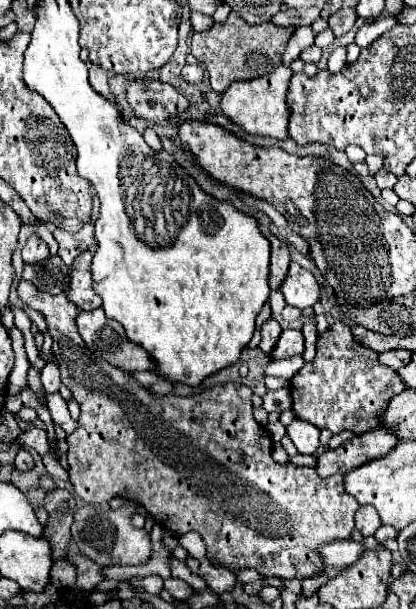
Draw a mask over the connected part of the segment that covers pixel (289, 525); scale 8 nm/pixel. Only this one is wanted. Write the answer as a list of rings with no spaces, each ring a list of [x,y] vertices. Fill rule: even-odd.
[[[20,280],[16,290],[26,306],[44,316],[54,340],[52,350],[58,358],[60,378],[80,404],[78,426],[66,436],[66,442],[70,482],[84,502],[104,504],[116,496],[134,500],[172,536],[198,532],[206,544],[208,562],[232,572],[254,568],[268,578],[306,580],[328,570],[320,548],[336,540],[352,538],[358,502],[344,492],[344,480],[340,474],[320,478],[314,468],[294,466],[290,462],[282,466],[274,462],[272,438],[270,432],[266,434],[266,430],[254,420],[253,392],[249,387],[228,382],[186,398],[150,394],[130,374],[98,360],[92,350],[86,348],[74,324],[80,310],[66,298],[66,294],[44,294],[26,280]],[[262,434],[264,444],[258,444]]]

